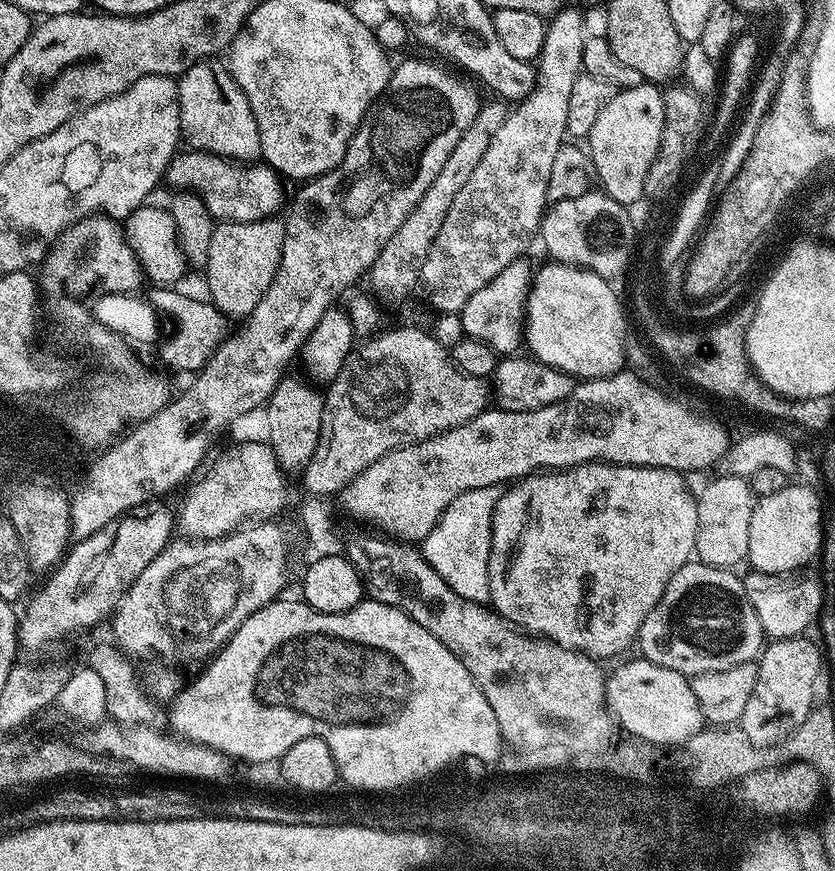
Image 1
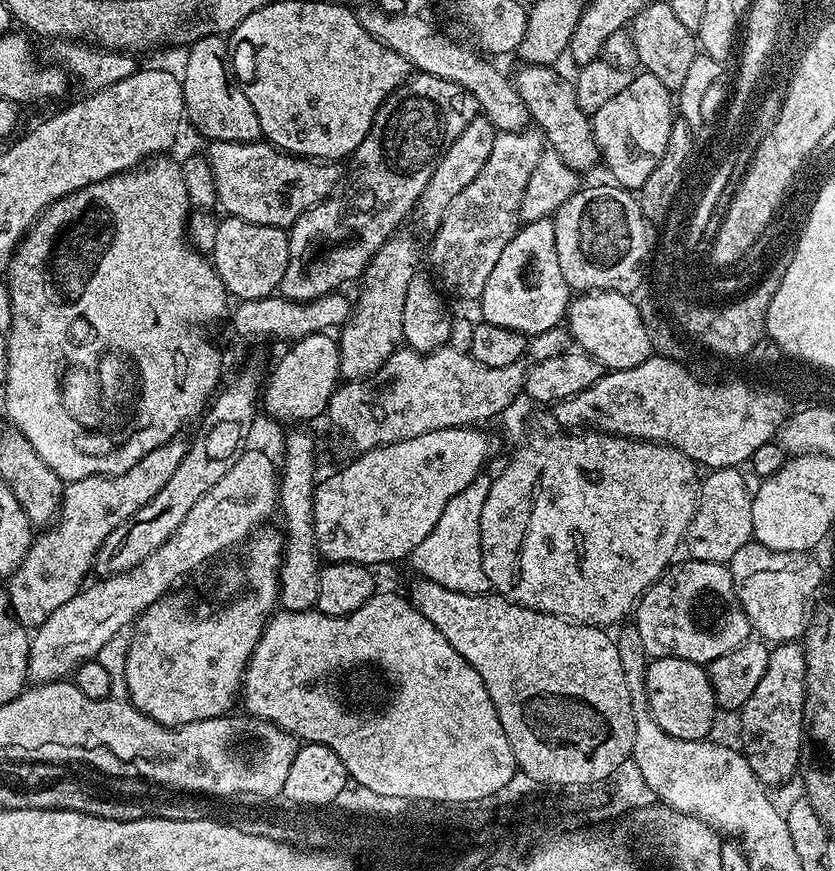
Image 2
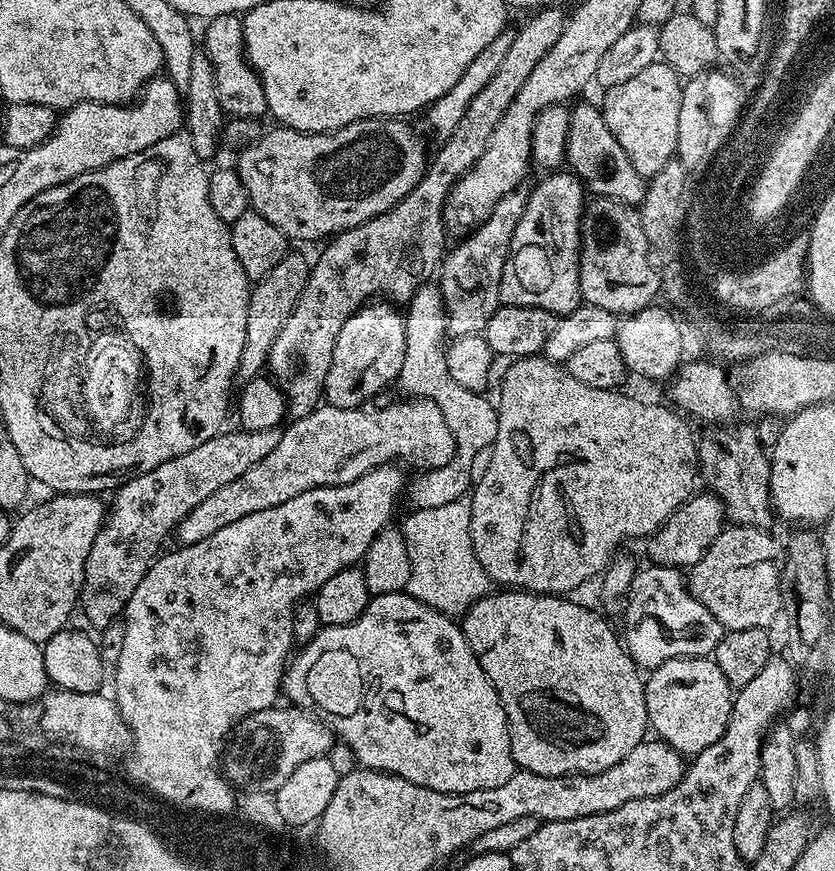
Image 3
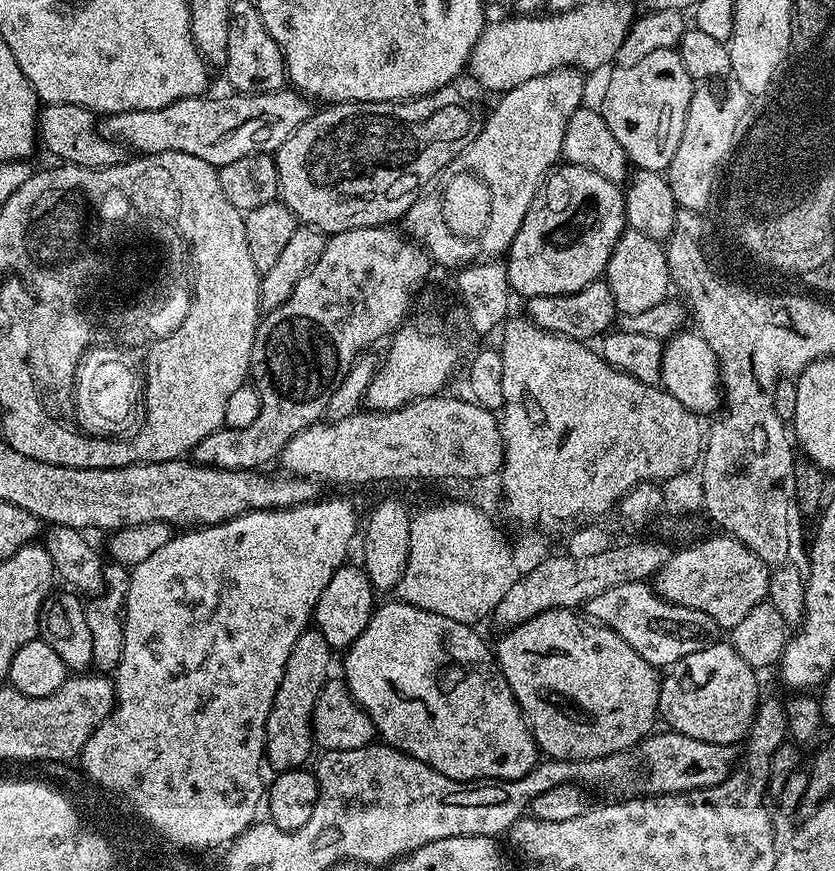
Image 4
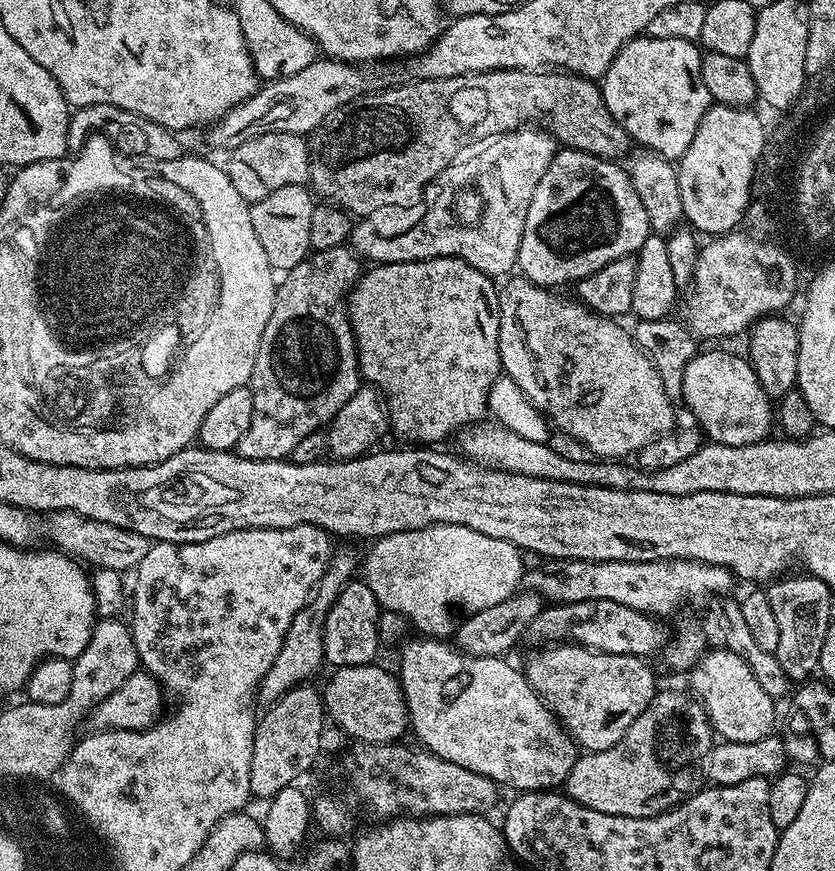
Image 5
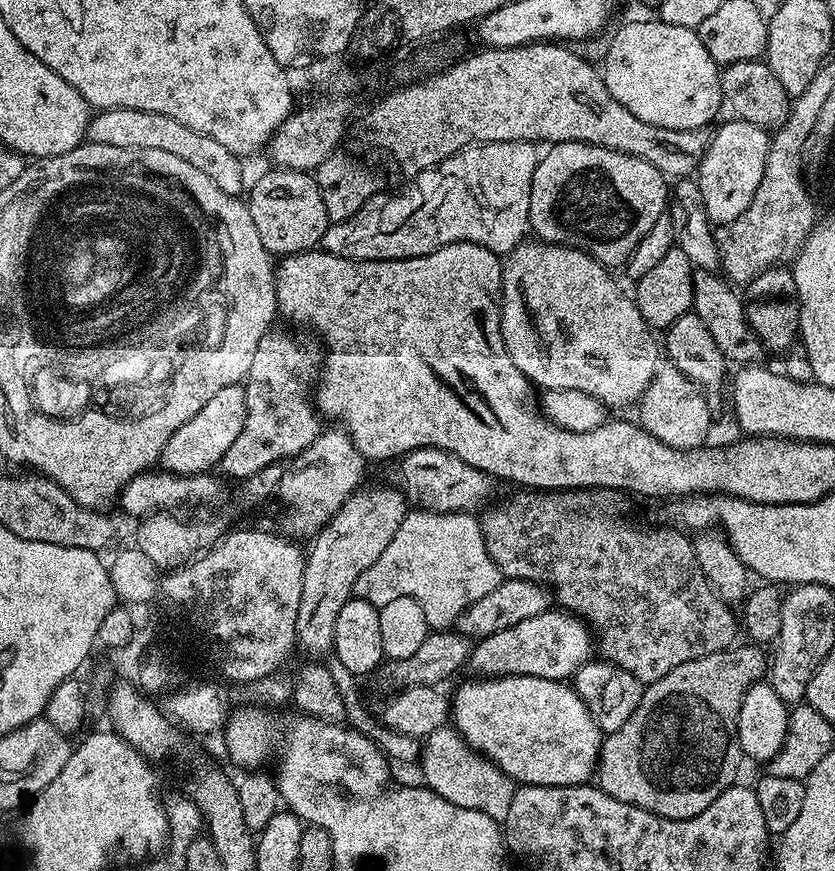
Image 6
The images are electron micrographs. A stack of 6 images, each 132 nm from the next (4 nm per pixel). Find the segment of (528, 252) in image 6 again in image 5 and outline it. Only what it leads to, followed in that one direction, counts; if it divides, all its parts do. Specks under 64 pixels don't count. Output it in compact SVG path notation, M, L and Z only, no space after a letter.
M516 274L503 281L502 287L498 292L498 303L496 313L498 314L498 350L500 351L500 366L503 375L514 378L514 382L524 391L526 398L560 432L565 432L568 436L573 436L580 444L585 444L589 448L591 455L596 458L628 458L630 454L639 453L640 449L645 448L652 440L661 439L665 434L673 431L676 420L674 402L666 394L662 386L662 378L658 378L658 370L653 366L652 360L647 354L638 347L633 333L623 328L623 323L615 319L599 316L597 312L589 310L586 305L571 295L559 296L559 291L551 288L543 288L537 284L532 284L524 279L523 276Z

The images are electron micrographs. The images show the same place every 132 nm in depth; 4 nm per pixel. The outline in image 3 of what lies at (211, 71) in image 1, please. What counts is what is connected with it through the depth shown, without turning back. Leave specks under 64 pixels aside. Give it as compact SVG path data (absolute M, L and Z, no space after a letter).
M218 14L203 25L202 51L214 66L218 102L232 118L260 118L268 112L264 83L244 54L244 22L237 14Z

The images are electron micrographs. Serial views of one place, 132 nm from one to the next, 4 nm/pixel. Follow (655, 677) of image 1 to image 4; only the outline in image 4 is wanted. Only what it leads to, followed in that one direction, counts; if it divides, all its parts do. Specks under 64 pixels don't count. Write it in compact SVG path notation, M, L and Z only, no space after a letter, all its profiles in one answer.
M717 642L706 646L706 650L686 654L686 658L663 673L659 719L665 720L671 731L681 732L690 738L735 745L745 739L762 700L756 676L753 668L738 658L728 642Z

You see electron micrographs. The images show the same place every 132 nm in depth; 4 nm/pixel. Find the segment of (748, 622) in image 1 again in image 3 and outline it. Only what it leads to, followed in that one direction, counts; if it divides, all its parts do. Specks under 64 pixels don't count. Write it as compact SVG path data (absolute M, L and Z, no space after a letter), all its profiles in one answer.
M648 566L648 569L637 571L632 590L628 593L628 603L622 613L624 632L622 628L622 643L632 656L632 661L641 669L651 670L662 662L673 660L679 656L706 656L711 657L716 651L718 642L723 638L726 629L702 606L698 598L688 588L685 573L679 568L662 568Z

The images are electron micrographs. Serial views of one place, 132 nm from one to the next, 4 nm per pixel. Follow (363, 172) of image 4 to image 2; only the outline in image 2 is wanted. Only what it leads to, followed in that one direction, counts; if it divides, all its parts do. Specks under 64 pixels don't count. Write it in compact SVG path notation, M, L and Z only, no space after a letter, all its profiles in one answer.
M213 140L207 147L216 199L227 215L287 230L307 208L321 204L337 191L335 163L294 156L267 142L239 144Z

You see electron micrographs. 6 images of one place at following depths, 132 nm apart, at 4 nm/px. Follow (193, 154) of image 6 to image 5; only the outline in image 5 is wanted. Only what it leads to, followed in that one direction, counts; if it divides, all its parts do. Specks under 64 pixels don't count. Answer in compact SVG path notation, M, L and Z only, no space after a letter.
M95 104L82 106L71 113L66 130L66 142L69 153L79 153L80 147L88 141L89 136L105 136L113 146L127 156L143 156L146 160L169 160L182 155L182 148L177 133L168 128L158 126L158 122L150 122L150 118L142 118L138 114L130 114L130 110L122 110L113 104Z

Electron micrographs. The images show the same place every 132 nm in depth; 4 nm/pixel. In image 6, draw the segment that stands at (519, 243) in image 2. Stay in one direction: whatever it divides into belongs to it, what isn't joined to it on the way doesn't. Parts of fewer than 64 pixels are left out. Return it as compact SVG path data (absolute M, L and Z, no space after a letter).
M582 142L553 144L549 152L539 157L530 186L530 214L528 227L531 235L546 244L565 244L568 248L581 248L590 253L599 264L623 265L628 255L646 238L650 226L665 215L664 207L670 200L666 178L650 162L634 158L625 152L610 150Z

